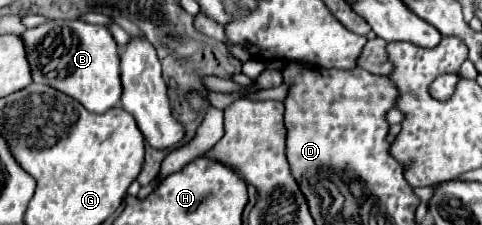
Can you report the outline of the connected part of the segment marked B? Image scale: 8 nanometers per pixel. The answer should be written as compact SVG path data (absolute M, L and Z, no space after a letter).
M47 20L45 24L23 32L21 38L33 82L51 84L95 114L103 114L119 104L119 50L105 26L93 26L81 20Z

